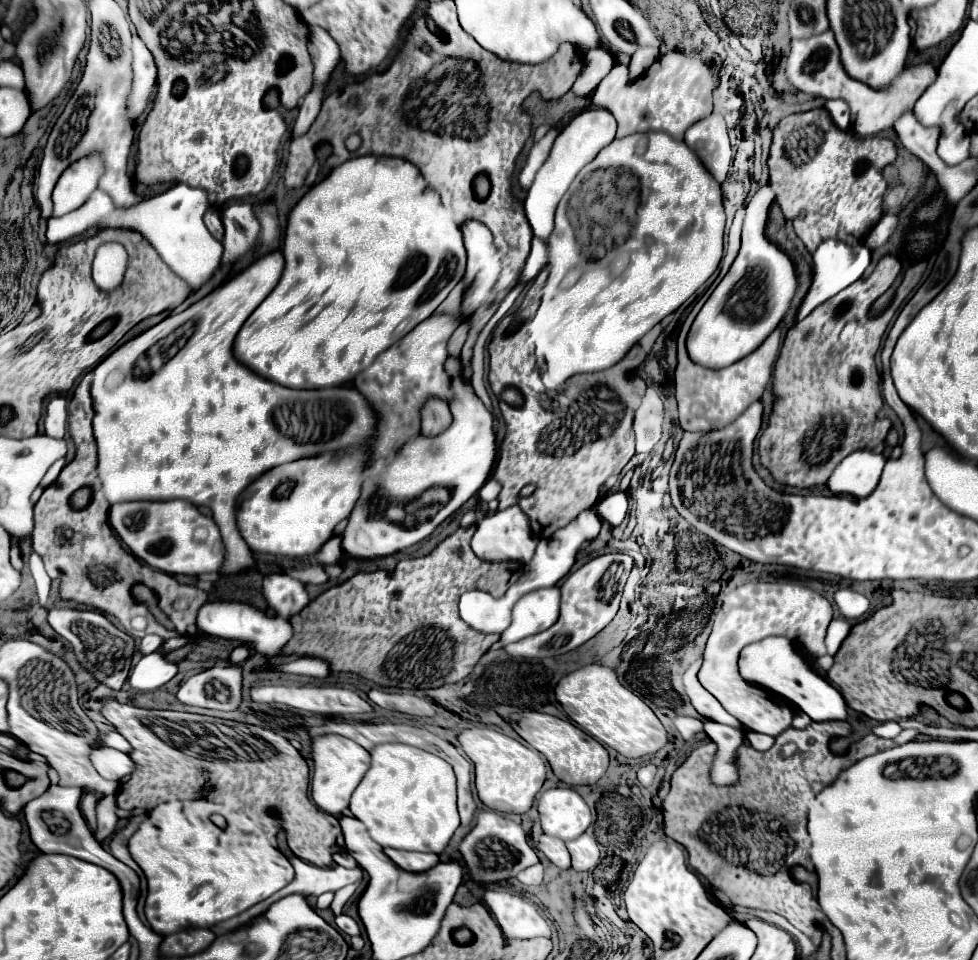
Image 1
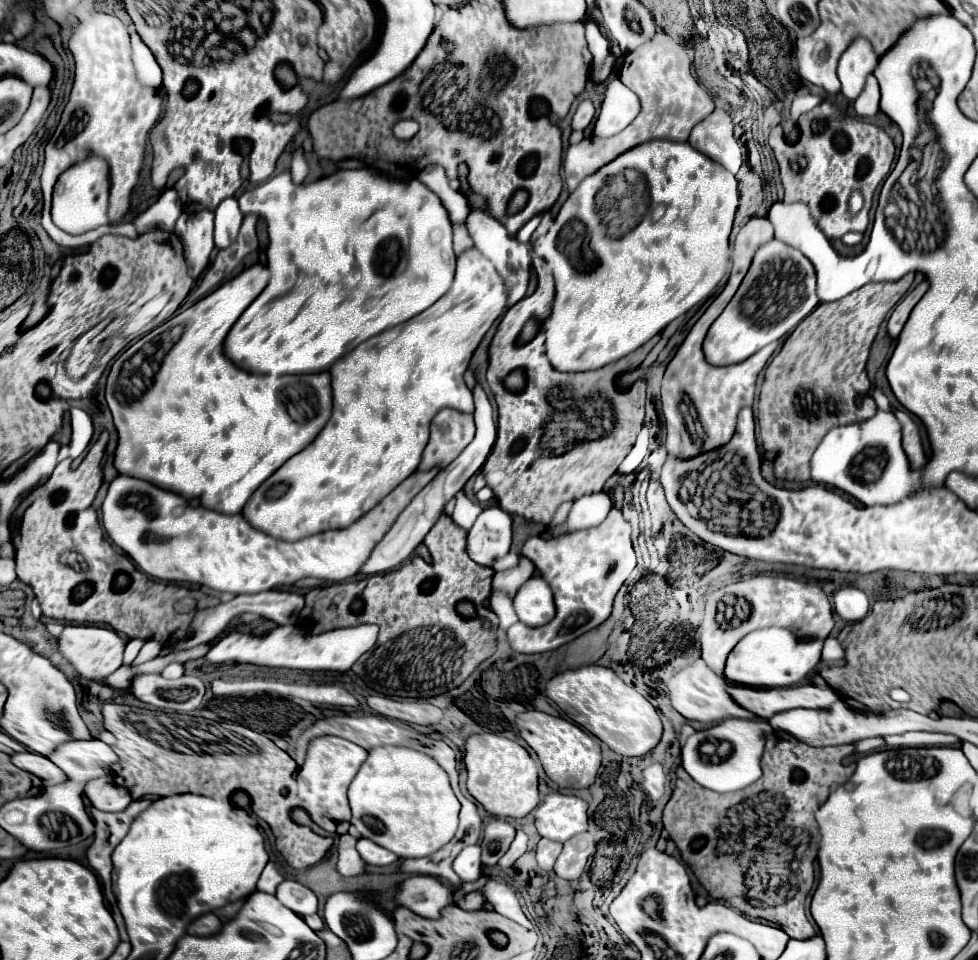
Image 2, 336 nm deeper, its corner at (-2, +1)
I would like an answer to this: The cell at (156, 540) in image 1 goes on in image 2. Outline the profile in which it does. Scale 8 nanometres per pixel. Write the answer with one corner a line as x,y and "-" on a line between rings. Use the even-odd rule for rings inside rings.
439,469
409,475
349,529
325,531
295,543
285,543
253,529
243,515
223,515
213,509
191,507
177,493
159,489
143,479
117,475
109,485
101,507
103,527
109,539
123,549
143,573
163,581
197,583
215,591
229,591
233,595
293,585
303,577
339,583
359,573
399,513
435,477
435,473
439,473

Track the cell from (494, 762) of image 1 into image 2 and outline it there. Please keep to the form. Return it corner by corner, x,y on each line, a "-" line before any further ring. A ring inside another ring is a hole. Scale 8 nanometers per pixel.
495,733
471,735
465,743
463,761
467,767
467,789
485,807
487,813
521,819
537,807
537,765
527,749
523,749
517,741
499,737

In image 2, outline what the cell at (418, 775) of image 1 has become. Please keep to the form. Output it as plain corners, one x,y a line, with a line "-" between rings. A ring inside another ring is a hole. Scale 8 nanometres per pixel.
375,747
369,751
367,761
361,765
359,773
349,785
349,805
353,811
351,823
357,827
361,837
367,837
375,841
377,845
389,849
399,859
411,859
411,857
427,857
435,851
439,851
443,845
447,845
459,825
459,809
461,803
455,797
447,773
441,769
441,765
431,759
429,755
407,749
407,747
-
363,817
373,817
383,823
385,829
373,831
369,825
363,823

